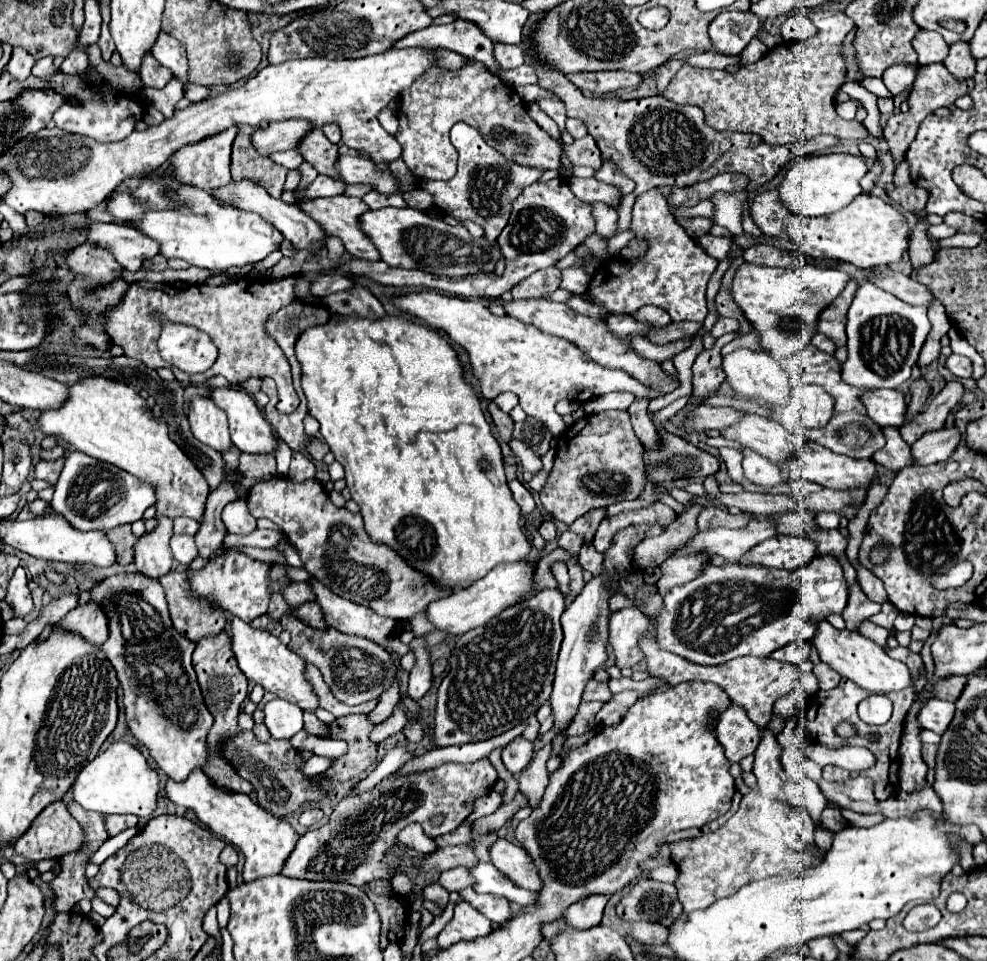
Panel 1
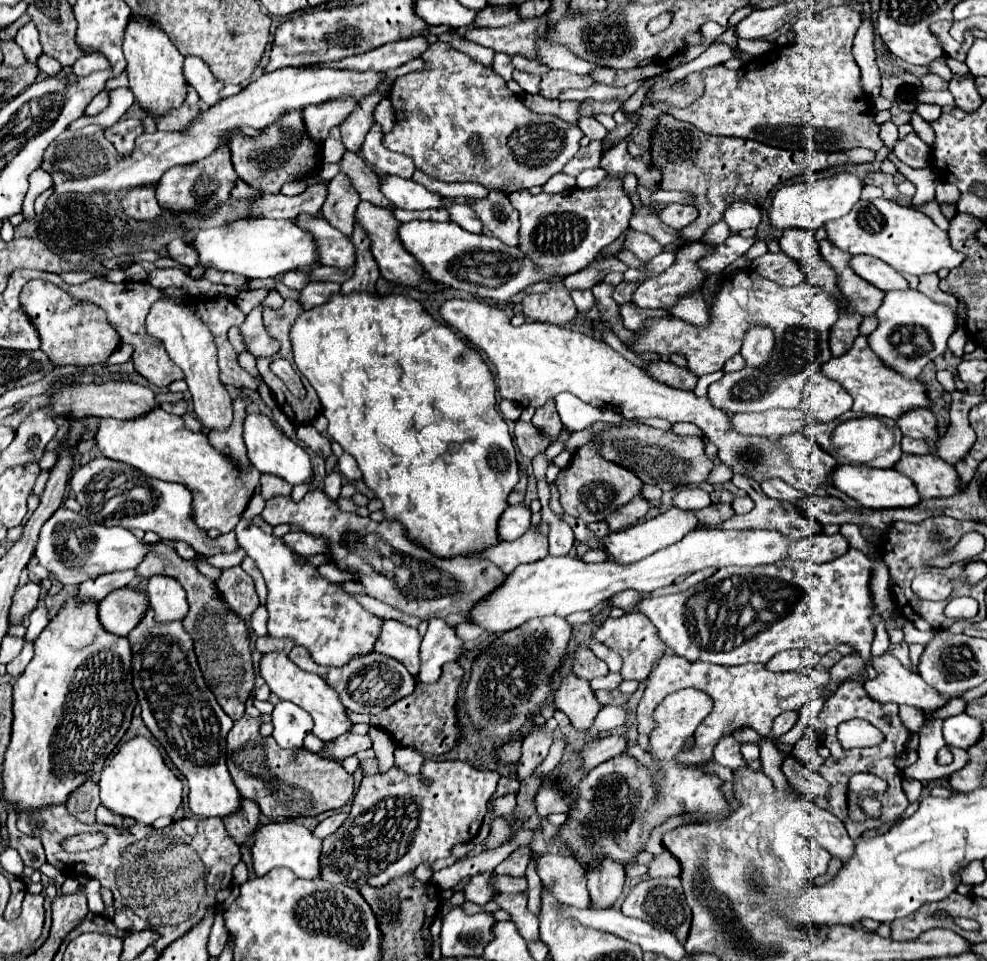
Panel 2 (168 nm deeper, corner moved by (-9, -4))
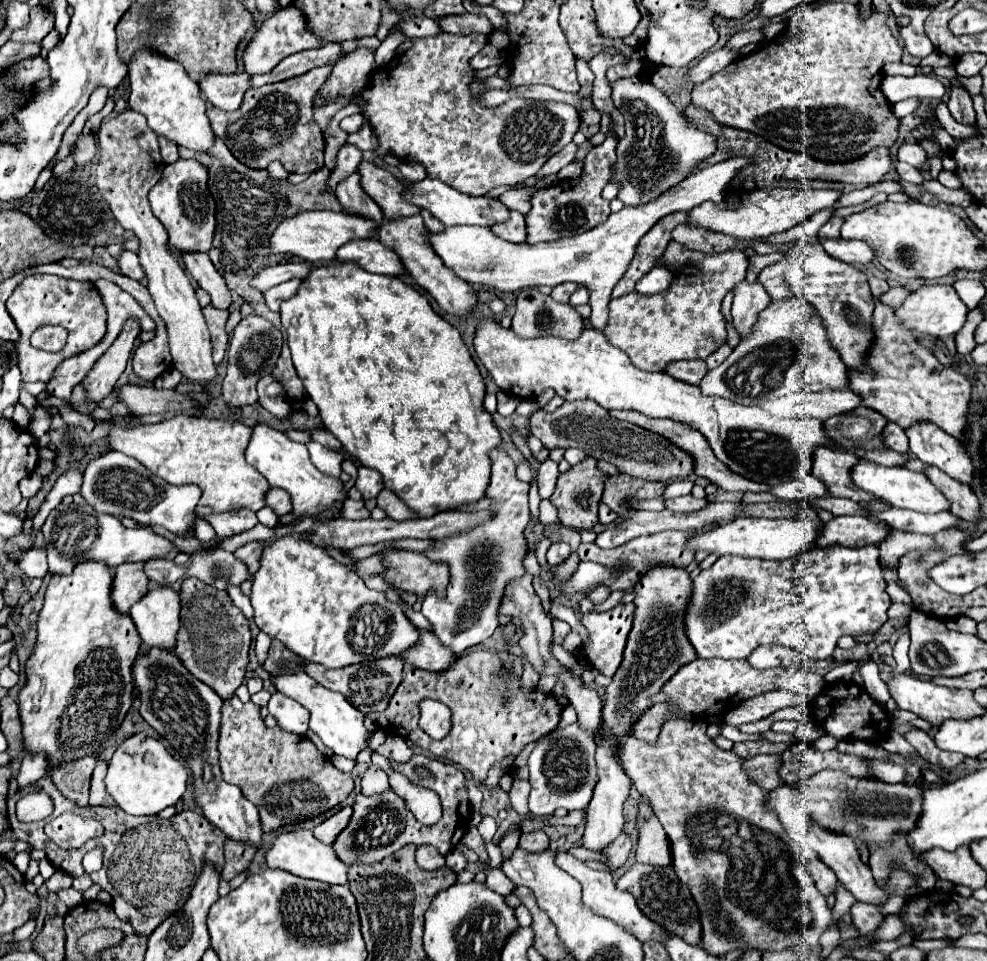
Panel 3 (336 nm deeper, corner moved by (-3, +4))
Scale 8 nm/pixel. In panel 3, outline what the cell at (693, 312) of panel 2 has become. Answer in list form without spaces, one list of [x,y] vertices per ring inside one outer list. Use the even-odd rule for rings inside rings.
[[[655,266],[655,268],[651,268],[651,272],[645,278],[641,278],[637,282],[635,290],[641,296],[655,296],[655,294],[661,294],[661,292],[669,290],[671,284],[673,284],[673,274],[667,272],[665,268]]]

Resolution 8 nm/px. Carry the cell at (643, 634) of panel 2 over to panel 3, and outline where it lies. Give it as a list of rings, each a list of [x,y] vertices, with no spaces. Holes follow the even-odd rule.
[[[617,604],[607,612],[591,612],[581,616],[581,624],[591,636],[591,646],[585,650],[587,660],[605,676],[613,676],[621,666],[625,640],[633,626],[635,604]]]

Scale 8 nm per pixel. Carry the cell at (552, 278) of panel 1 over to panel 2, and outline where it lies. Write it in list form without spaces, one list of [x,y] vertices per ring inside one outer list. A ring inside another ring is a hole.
[[[553,284],[545,294],[527,294],[523,298],[523,314],[535,322],[565,326],[575,320],[577,308],[561,284]]]

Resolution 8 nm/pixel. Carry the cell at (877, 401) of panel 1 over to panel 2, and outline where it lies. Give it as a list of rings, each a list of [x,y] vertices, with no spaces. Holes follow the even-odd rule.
[[[915,410],[907,412],[907,416],[901,416],[897,420],[897,426],[901,428],[903,436],[925,440],[927,442],[927,454],[937,456],[937,442],[939,442],[939,428],[937,420],[929,410]]]

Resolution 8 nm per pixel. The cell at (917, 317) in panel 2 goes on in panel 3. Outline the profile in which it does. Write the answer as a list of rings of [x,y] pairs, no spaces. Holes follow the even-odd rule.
[[[921,286],[913,292],[907,294],[905,302],[895,310],[895,316],[899,318],[899,324],[915,334],[927,334],[927,336],[935,336],[935,338],[947,338],[953,336],[963,324],[965,324],[965,316],[967,316],[967,308],[961,302],[961,298],[957,296],[957,292],[953,292],[951,286]]]

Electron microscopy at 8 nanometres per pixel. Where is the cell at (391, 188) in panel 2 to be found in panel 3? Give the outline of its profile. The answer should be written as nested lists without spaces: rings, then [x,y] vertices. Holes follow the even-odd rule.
[[[425,178],[421,182],[413,182],[409,186],[405,186],[403,196],[419,206],[419,208],[427,208],[435,218],[439,218],[445,226],[451,224],[475,224],[475,226],[493,226],[497,222],[505,222],[509,218],[509,210],[507,206],[503,206],[497,198],[485,198],[485,196],[469,196],[463,194],[455,188],[451,188],[449,184],[441,182],[441,180],[433,180],[433,178]]]

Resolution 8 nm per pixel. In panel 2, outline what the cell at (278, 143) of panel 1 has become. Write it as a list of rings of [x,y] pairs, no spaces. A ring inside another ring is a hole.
[[[351,96],[329,100],[325,104],[311,104],[303,110],[305,126],[315,142],[323,142],[333,126],[339,126],[353,110],[357,102]]]

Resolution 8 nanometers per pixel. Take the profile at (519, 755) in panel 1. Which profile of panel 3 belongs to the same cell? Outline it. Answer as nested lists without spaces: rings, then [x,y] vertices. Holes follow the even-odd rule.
[[[483,816],[481,822],[477,824],[477,830],[479,830],[479,834],[483,836],[485,842],[493,840],[493,836],[495,836],[495,818],[491,818],[491,816]]]

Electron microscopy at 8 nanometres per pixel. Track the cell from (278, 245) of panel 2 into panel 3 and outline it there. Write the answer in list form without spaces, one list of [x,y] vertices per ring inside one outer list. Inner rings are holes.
[[[301,212],[299,216],[291,216],[281,220],[273,234],[269,236],[269,250],[273,254],[293,254],[307,262],[331,262],[335,260],[335,252],[339,246],[353,238],[373,238],[375,224],[361,216],[351,216],[345,212]]]

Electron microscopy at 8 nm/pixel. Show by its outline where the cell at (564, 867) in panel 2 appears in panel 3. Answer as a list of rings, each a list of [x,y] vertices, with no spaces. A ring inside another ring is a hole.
[[[555,850],[555,864],[561,870],[565,870],[567,874],[571,874],[581,884],[581,888],[583,888],[583,904],[587,908],[591,908],[597,916],[609,918],[615,924],[619,924],[621,928],[627,928],[627,932],[635,934],[641,942],[645,942],[645,940],[663,940],[665,938],[665,930],[641,914],[641,910],[637,908],[637,902],[633,900],[633,896],[629,892],[617,890],[615,882],[611,878],[611,872],[593,870],[583,860],[579,860],[573,854],[569,854],[567,850]]]

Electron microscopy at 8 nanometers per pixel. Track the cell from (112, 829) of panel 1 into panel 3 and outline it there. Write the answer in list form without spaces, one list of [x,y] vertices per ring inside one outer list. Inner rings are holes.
[[[97,756],[97,766],[91,778],[91,796],[89,796],[89,806],[115,806],[115,800],[107,794],[103,778],[107,772],[107,762],[101,762]]]

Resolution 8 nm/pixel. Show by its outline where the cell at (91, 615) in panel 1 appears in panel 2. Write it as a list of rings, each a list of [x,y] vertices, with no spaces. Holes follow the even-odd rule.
[[[119,588],[99,602],[99,620],[103,628],[117,636],[127,636],[145,616],[147,598],[135,588]]]

